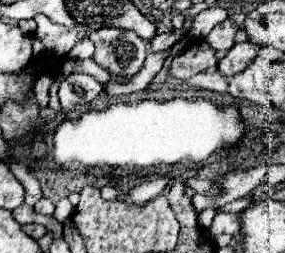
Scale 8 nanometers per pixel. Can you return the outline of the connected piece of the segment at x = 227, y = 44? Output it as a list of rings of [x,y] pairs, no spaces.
[[[226,19],[226,21],[218,23],[206,39],[208,39],[208,43],[212,45],[214,51],[226,53],[234,45],[234,35],[236,33],[238,33],[238,25],[232,19]]]

